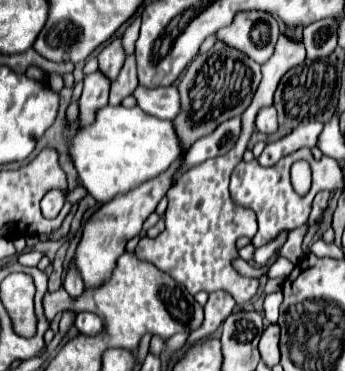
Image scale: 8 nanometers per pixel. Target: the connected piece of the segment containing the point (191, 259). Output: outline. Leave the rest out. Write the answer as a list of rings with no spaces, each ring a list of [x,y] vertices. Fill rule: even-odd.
[[[280,36],[274,56],[262,66],[262,82],[254,94],[254,100],[250,102],[250,106],[242,114],[242,132],[240,132],[238,142],[234,144],[234,148],[226,156],[210,158],[210,160],[190,168],[186,174],[180,176],[178,182],[174,182],[170,186],[170,190],[166,194],[168,208],[164,214],[166,230],[162,234],[158,234],[156,238],[146,238],[146,236],[140,238],[140,242],[134,250],[138,260],[146,260],[150,264],[156,264],[158,270],[168,272],[176,282],[184,284],[186,290],[192,294],[198,294],[200,290],[206,290],[206,292],[224,290],[238,304],[242,304],[242,302],[248,302],[258,292],[260,280],[242,276],[232,266],[232,262],[238,258],[236,240],[240,236],[254,236],[256,234],[256,228],[258,228],[256,216],[248,208],[236,206],[232,202],[232,196],[228,192],[228,184],[230,184],[232,170],[242,162],[242,154],[248,148],[250,136],[254,132],[254,120],[256,120],[258,112],[264,106],[272,106],[274,92],[278,88],[278,80],[282,80],[282,76],[290,68],[302,64],[304,58],[306,58],[306,50],[302,44],[290,42],[286,36]]]

